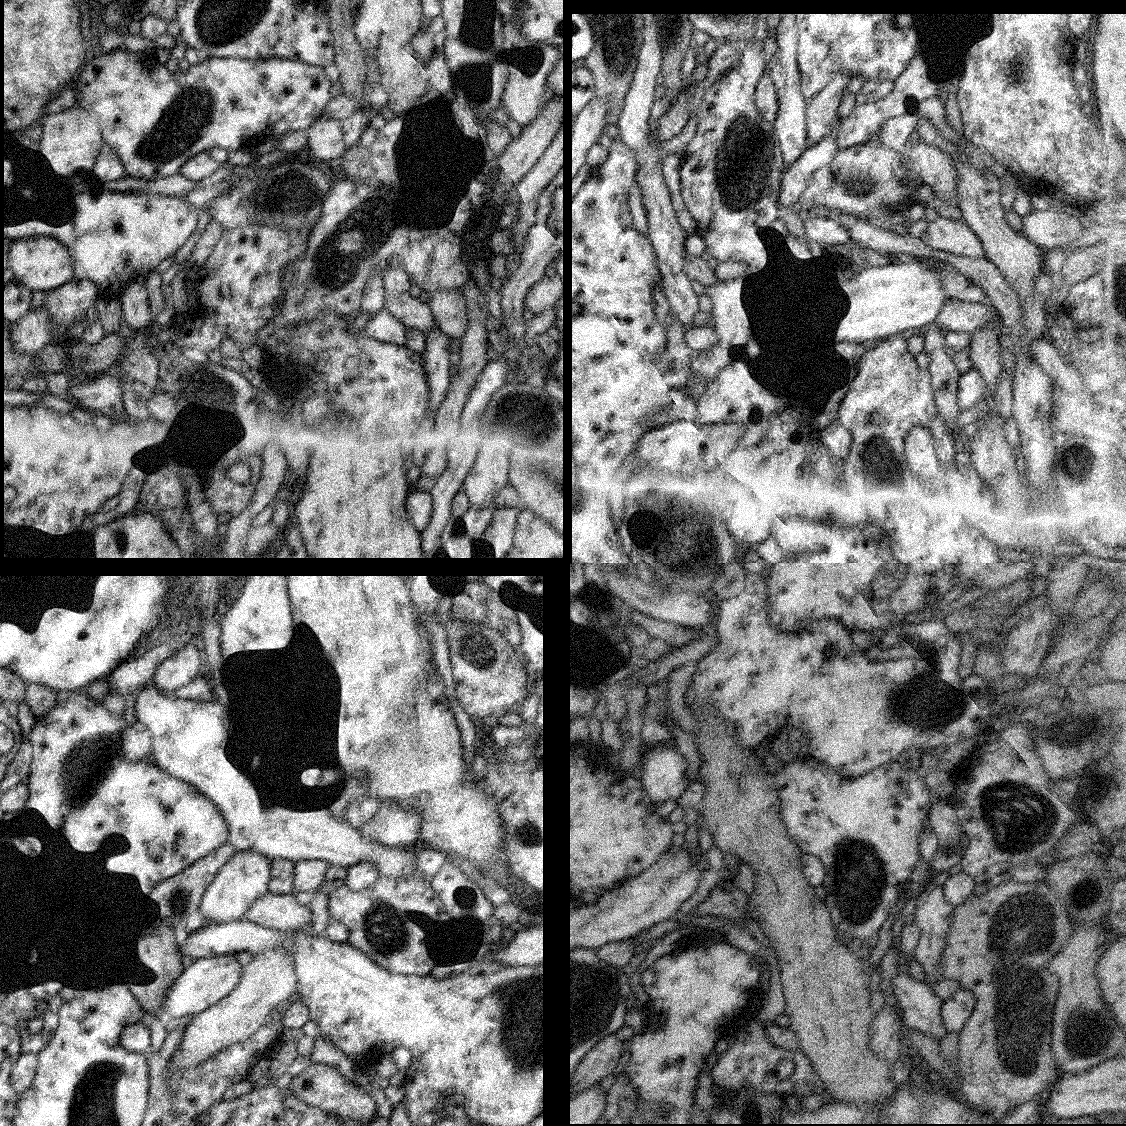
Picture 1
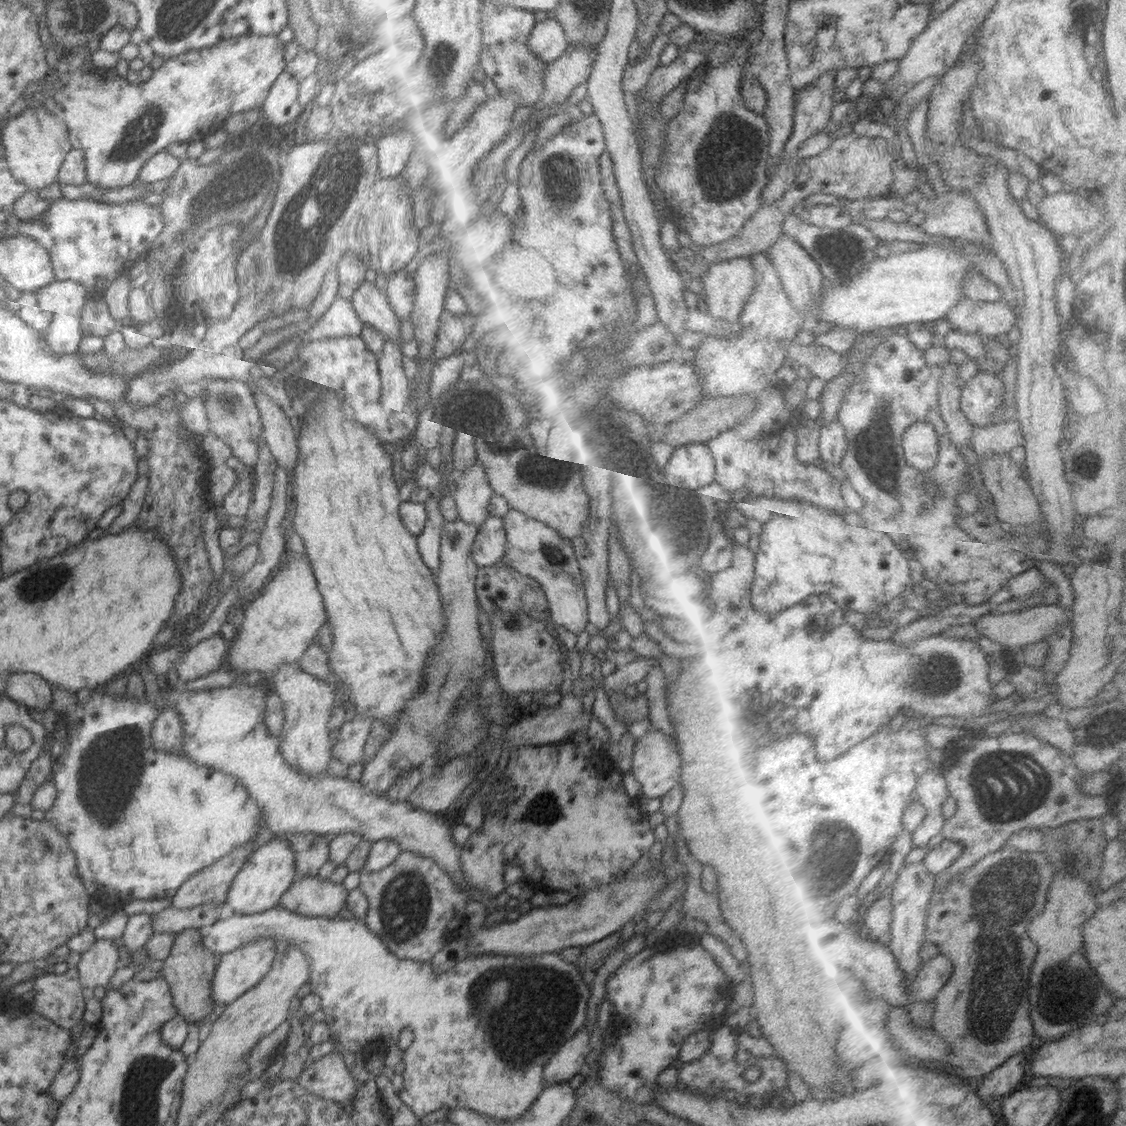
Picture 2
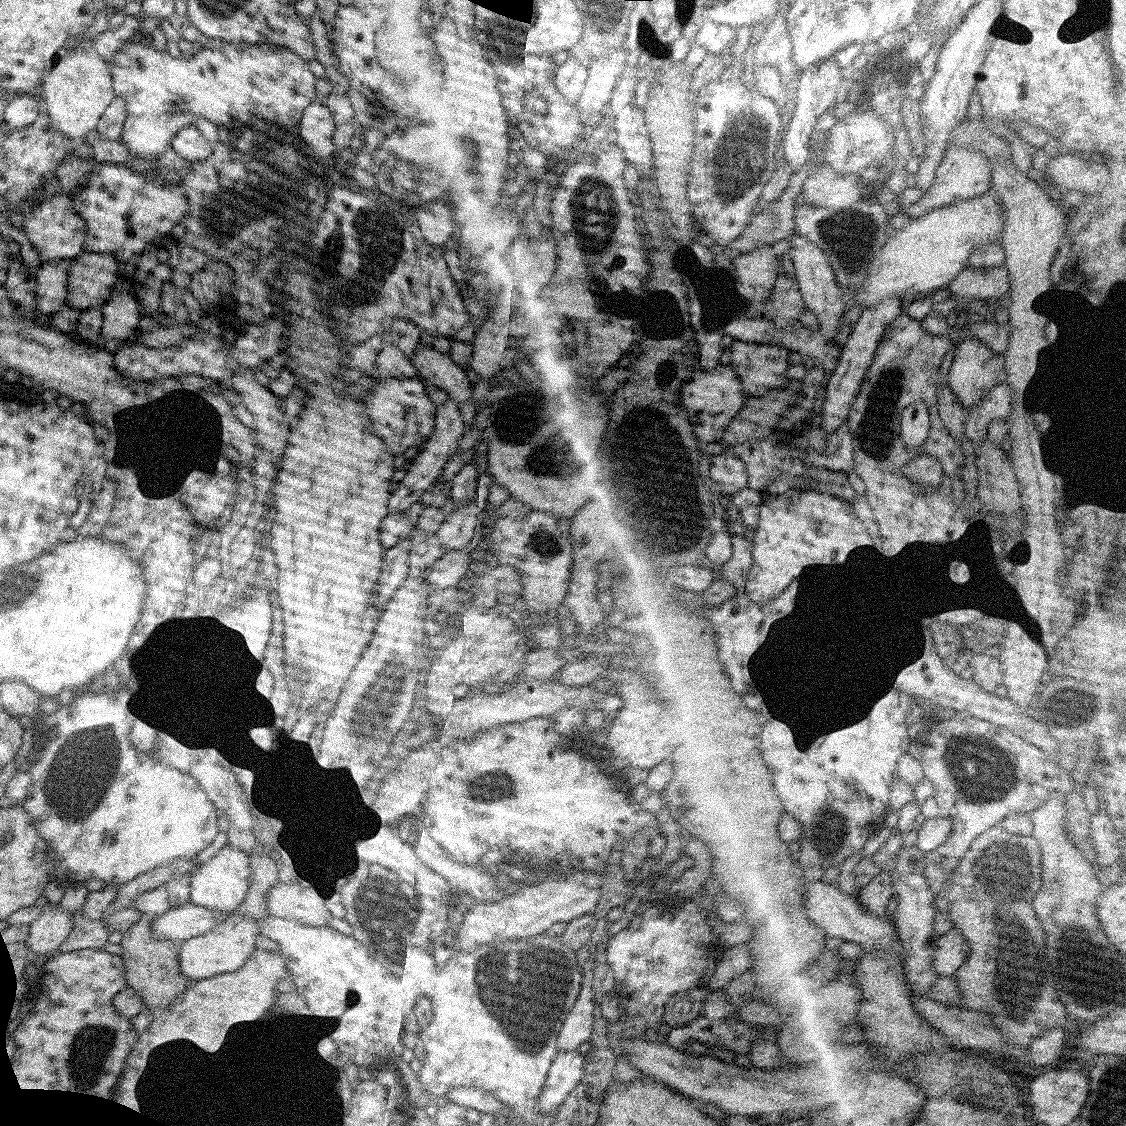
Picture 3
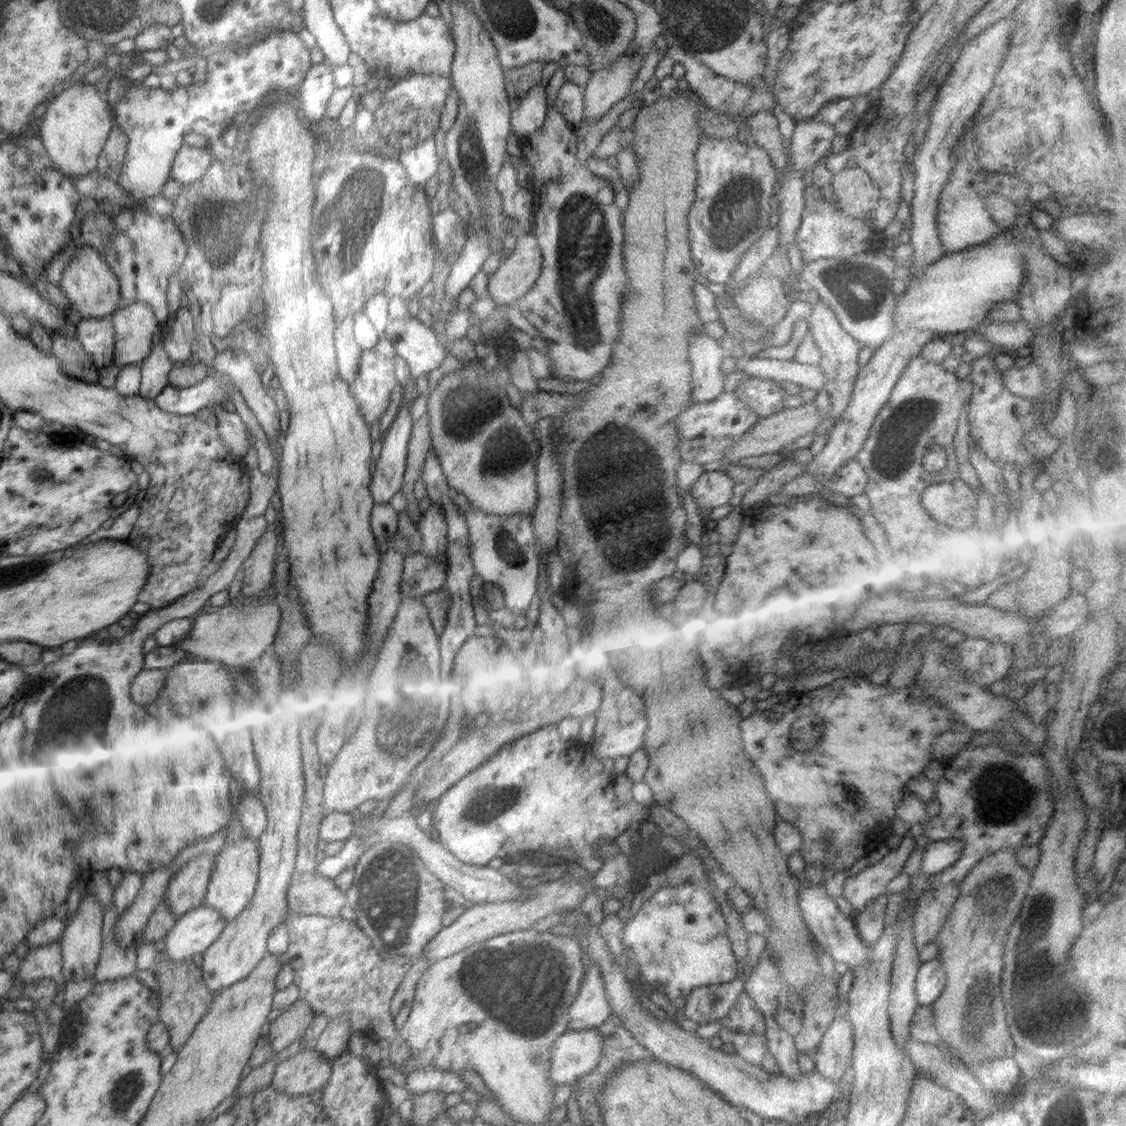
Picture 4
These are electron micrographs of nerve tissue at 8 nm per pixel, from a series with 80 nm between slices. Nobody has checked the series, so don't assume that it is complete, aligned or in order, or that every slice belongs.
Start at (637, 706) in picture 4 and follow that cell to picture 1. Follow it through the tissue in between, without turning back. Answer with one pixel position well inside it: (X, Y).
(664, 770)

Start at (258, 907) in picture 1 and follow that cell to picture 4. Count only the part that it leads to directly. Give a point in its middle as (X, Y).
(308, 893)

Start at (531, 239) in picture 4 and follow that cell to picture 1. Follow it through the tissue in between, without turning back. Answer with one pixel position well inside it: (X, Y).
(548, 291)

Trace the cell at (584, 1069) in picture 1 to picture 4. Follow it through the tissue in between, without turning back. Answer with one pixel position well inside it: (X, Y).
(592, 1008)

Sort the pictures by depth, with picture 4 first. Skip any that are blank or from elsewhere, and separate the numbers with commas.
4, 3, 2, 1

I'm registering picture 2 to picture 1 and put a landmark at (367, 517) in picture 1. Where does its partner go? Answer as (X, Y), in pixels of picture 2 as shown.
(364, 527)

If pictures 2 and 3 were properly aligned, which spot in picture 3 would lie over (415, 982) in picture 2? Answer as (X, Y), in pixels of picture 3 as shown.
(422, 962)

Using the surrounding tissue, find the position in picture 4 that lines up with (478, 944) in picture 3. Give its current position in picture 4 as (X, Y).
(469, 939)

